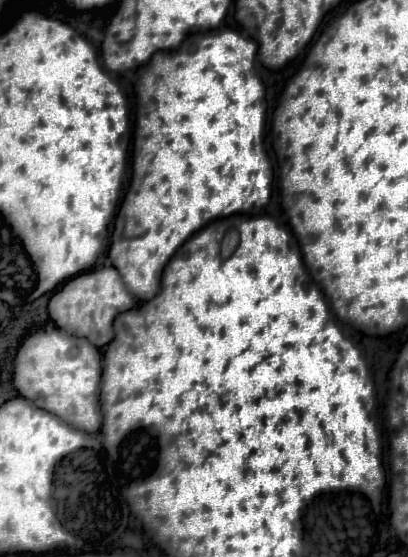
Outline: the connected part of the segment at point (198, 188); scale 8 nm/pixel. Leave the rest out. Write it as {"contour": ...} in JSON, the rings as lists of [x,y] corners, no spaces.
{"contour":[[[220,29],[214,33],[192,33],[184,39],[182,47],[172,51],[172,53],[164,53],[158,51],[154,53],[154,57],[150,59],[150,63],[146,67],[142,67],[138,71],[138,103],[140,103],[140,111],[142,119],[138,121],[138,129],[136,129],[136,147],[134,147],[134,163],[136,163],[136,177],[142,179],[138,189],[130,189],[114,223],[114,233],[112,233],[112,247],[108,251],[108,259],[112,263],[112,267],[118,269],[118,273],[122,275],[126,287],[130,289],[130,293],[140,301],[146,303],[150,301],[158,289],[160,289],[160,277],[162,277],[162,269],[168,263],[168,259],[174,255],[174,251],[194,233],[198,233],[204,225],[220,219],[220,217],[230,217],[232,213],[236,215],[245,215],[249,217],[256,217],[267,215],[264,210],[268,203],[271,203],[271,186],[273,181],[274,165],[276,158],[274,158],[273,150],[269,152],[264,145],[265,135],[271,135],[271,128],[266,128],[264,131],[265,120],[267,114],[267,105],[265,102],[264,86],[258,77],[254,75],[254,57],[256,57],[256,49],[258,45],[253,41],[248,41],[247,38],[241,36],[237,32],[228,29]]]}

